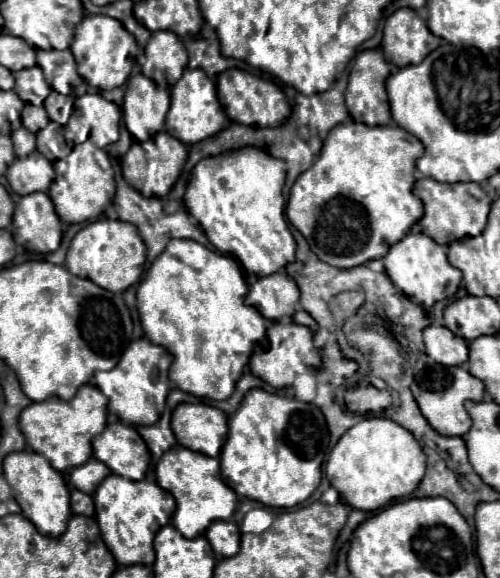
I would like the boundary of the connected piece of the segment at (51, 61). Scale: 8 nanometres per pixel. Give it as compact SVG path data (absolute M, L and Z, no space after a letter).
M36 50L36 60L48 86L60 94L70 94L84 82L76 72L76 62L70 50Z

